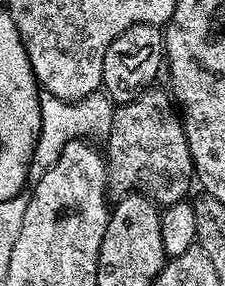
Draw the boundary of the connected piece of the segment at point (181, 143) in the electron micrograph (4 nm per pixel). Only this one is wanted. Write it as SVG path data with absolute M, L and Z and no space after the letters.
M157 89L145 90L135 100L122 102L114 109L107 135L107 165L109 189L114 195L140 192L164 208L190 197L189 185L194 185L195 171L174 99L168 89Z

